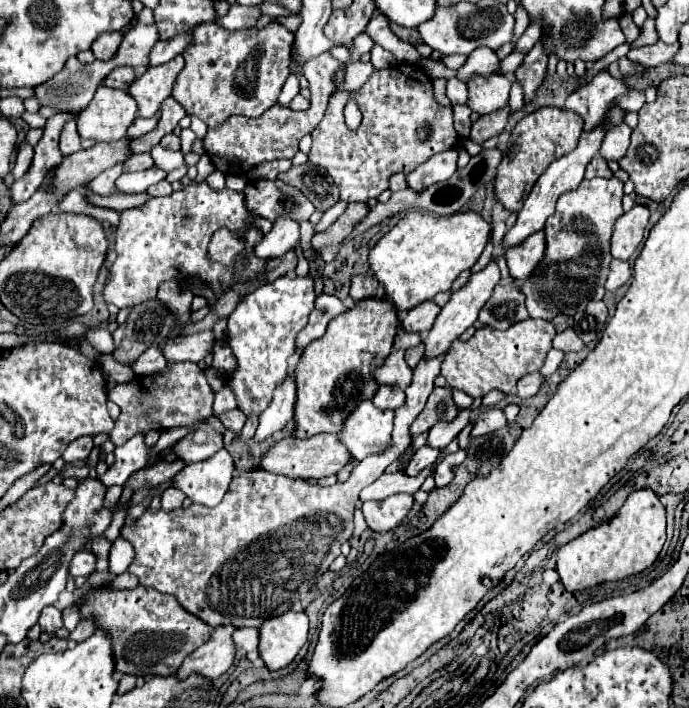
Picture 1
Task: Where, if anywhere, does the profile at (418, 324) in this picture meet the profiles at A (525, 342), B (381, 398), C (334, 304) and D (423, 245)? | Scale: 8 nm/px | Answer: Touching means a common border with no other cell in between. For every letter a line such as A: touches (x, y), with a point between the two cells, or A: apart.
A: apart
B: apart
C: apart
D: touches (417, 305)

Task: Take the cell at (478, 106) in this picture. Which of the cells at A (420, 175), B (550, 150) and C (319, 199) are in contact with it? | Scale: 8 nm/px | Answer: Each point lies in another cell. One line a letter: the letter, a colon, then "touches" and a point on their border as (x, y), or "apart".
A: apart
B: apart
C: apart

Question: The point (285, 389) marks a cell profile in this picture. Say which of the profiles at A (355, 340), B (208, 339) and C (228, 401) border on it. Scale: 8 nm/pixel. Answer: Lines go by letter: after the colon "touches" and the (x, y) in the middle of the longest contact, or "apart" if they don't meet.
A: touches (296, 395)
B: apart
C: apart

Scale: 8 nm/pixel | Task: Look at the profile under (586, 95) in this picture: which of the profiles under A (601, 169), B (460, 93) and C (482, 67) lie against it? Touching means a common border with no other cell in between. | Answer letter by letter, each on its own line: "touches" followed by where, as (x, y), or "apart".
A: apart
B: apart
C: apart

